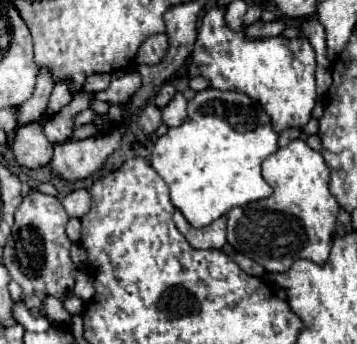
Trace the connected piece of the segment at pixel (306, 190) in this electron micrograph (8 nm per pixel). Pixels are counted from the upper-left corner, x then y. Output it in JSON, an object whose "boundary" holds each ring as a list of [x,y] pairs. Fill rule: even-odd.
{"boundary":[[[295,139],[287,147],[277,149],[271,157],[263,161],[263,179],[273,187],[273,195],[259,199],[247,207],[235,207],[227,213],[227,241],[235,247],[235,251],[247,255],[257,261],[269,273],[285,273],[299,259],[309,259],[317,265],[323,265],[329,259],[335,221],[339,213],[339,203],[329,191],[329,169],[321,157],[321,153],[313,151],[305,141]]]}

